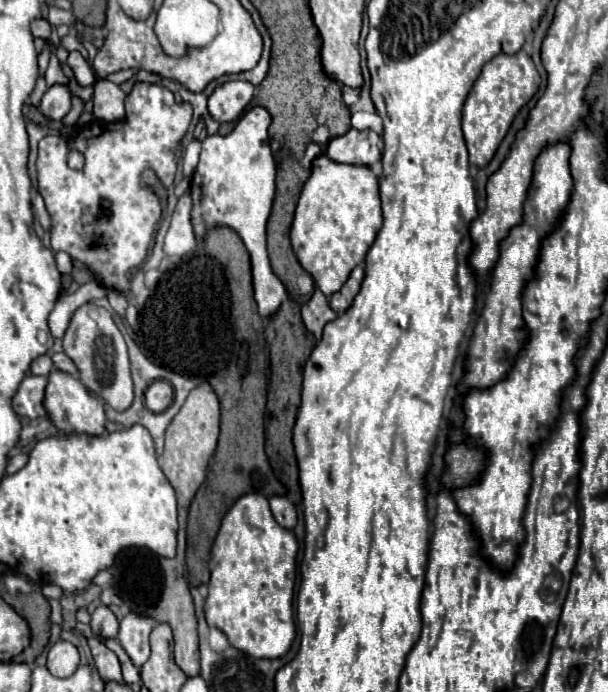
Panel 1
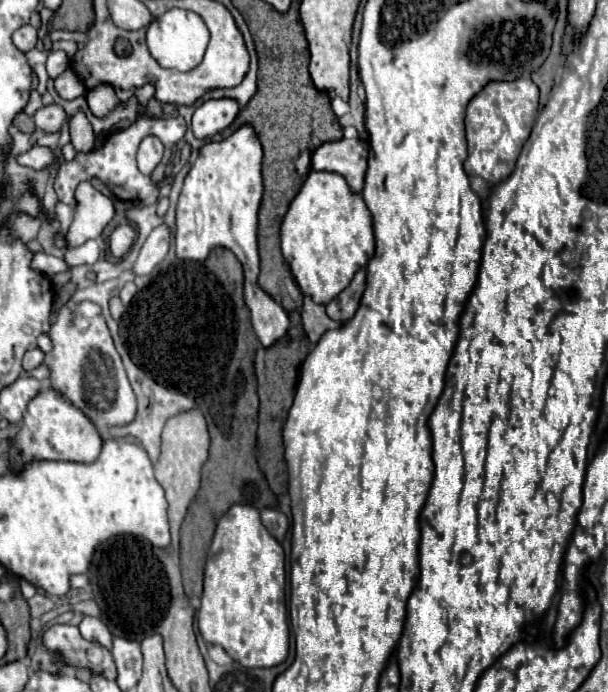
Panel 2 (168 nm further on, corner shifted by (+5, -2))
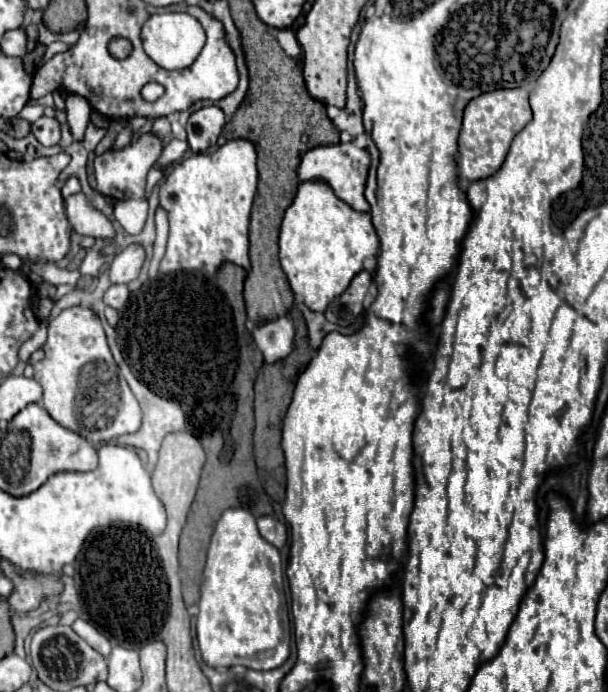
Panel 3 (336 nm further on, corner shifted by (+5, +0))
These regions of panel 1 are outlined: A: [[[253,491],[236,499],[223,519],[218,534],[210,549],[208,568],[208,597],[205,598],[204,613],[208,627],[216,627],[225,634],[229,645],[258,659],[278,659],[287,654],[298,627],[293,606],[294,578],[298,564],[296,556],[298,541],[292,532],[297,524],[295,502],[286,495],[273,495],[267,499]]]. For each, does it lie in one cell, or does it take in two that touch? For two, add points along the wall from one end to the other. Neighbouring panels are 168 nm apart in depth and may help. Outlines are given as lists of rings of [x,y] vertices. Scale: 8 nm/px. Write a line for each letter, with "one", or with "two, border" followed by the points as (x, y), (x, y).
A: two, border (269, 499), (269, 510), (273, 518), (280, 525), (291, 531)

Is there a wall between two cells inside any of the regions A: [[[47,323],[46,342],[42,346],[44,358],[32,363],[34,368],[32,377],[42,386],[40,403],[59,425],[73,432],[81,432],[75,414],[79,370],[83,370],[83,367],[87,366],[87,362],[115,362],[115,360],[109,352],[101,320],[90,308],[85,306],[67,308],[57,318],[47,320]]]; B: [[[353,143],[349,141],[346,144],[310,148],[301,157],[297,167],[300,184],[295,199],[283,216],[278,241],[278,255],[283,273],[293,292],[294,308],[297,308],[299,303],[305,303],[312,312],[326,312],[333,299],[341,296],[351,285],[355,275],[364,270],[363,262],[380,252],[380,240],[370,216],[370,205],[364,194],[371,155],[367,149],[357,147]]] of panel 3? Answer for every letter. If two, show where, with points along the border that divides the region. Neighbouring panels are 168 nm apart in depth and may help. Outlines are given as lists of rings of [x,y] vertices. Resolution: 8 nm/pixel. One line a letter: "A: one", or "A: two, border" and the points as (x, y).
A: one
B: two, border (300, 182), (324, 181), (337, 197), (353, 209), (369, 213)

